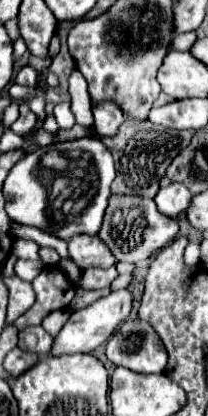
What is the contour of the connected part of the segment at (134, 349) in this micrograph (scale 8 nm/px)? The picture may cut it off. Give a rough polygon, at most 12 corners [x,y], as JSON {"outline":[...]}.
{"outline":[[127,319],[107,359],[163,373],[167,351],[149,323]]}

